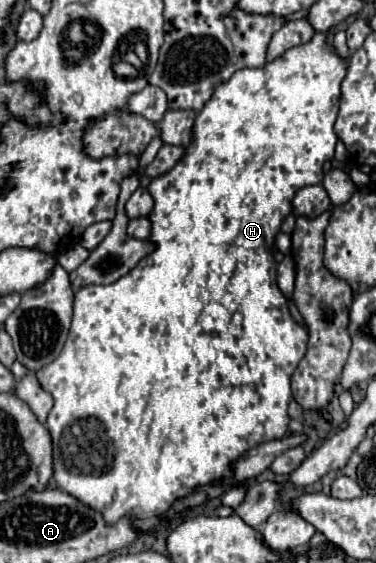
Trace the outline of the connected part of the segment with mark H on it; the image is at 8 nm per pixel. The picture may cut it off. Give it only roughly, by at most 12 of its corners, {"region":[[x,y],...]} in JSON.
{"region":[[325,34],[217,86],[157,248],[35,374],[59,490],[139,532],[285,436],[275,234]]}

